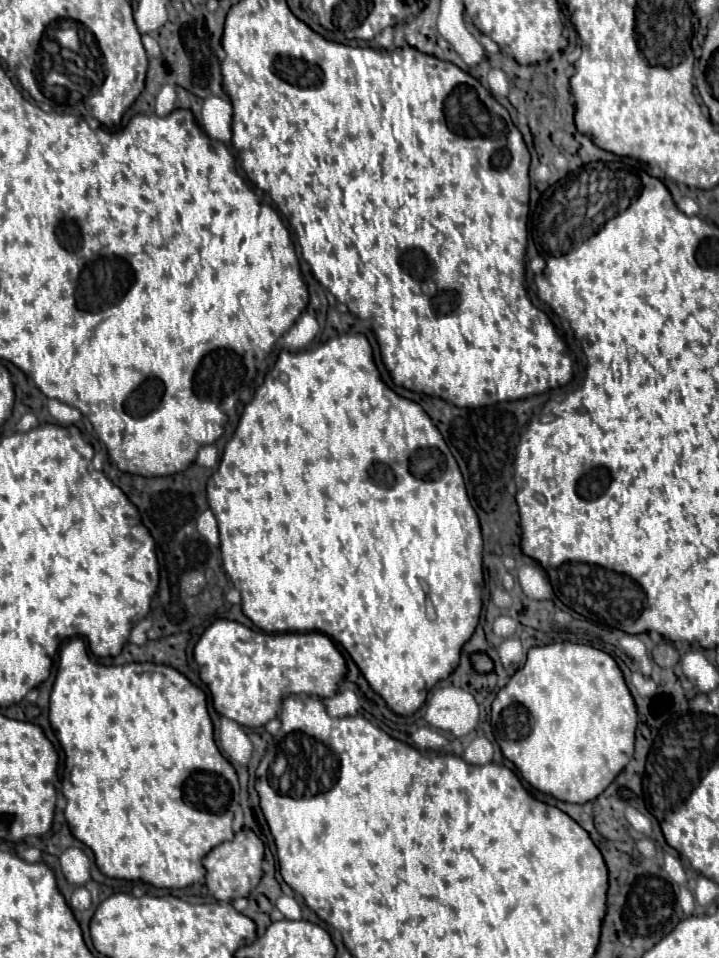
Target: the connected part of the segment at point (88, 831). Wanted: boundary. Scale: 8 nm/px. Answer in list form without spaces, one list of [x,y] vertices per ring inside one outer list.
[[[71,639],[61,647],[59,653],[59,669],[57,679],[51,691],[51,705],[49,705],[49,721],[51,727],[65,749],[65,773],[63,773],[63,795],[67,799],[65,817],[69,823],[71,833],[83,841],[87,847],[93,849],[95,861],[99,869],[113,879],[129,879],[129,881],[145,881],[155,887],[163,889],[183,889],[187,885],[199,883],[205,879],[205,867],[201,865],[201,859],[219,843],[233,839],[233,815],[239,805],[239,781],[233,765],[221,755],[215,737],[213,737],[213,721],[207,711],[207,697],[205,693],[193,685],[183,673],[169,665],[155,665],[155,663],[127,663],[127,665],[111,665],[105,667],[97,661],[93,661],[85,649],[83,639]]]

